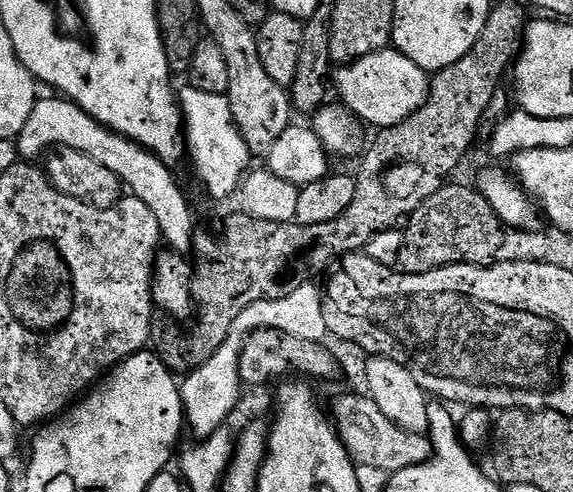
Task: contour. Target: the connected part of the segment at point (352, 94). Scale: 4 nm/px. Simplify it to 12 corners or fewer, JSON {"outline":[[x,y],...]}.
{"outline":[[390,47],[342,64],[335,93],[366,126],[403,123],[426,70]]}

